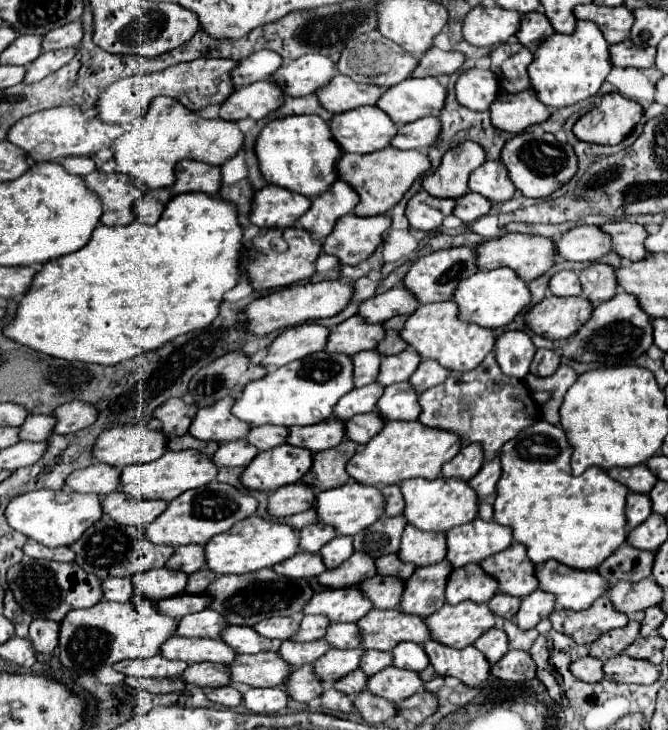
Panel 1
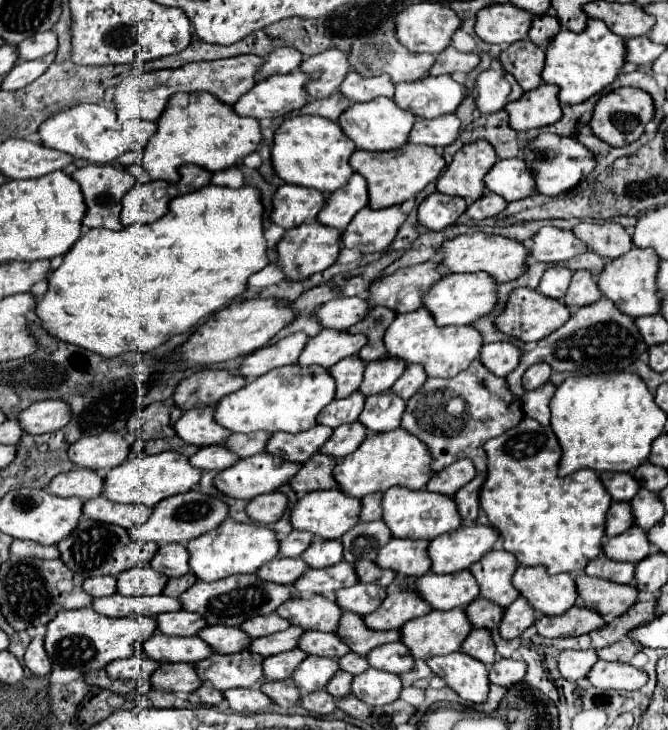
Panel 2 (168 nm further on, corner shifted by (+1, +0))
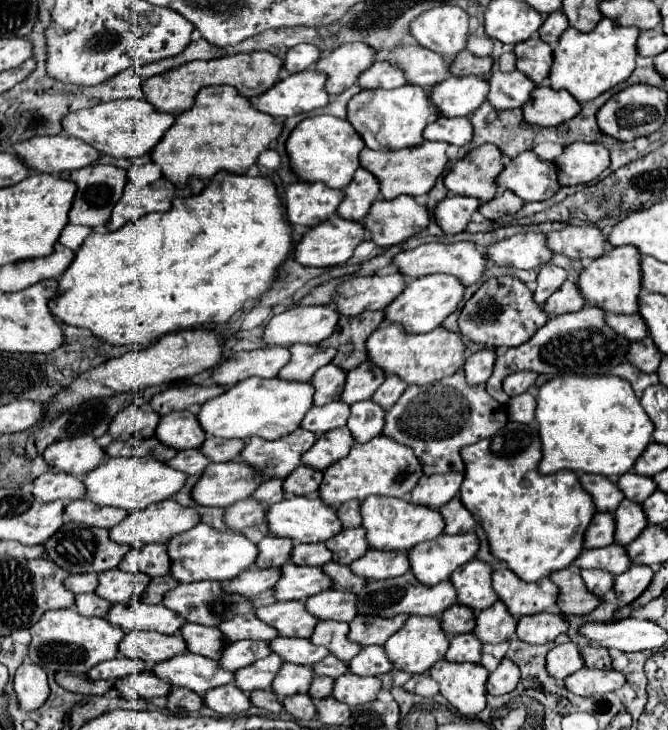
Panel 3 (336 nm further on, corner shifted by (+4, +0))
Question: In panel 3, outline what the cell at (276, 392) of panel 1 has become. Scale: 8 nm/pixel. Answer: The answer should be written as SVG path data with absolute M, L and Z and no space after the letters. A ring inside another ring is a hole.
M249 377L239 381L235 387L227 389L223 395L209 399L201 405L197 421L201 429L211 437L239 437L249 439L259 435L263 439L279 439L295 429L303 415L313 407L313 387L311 383L283 383L283 379L259 379Z

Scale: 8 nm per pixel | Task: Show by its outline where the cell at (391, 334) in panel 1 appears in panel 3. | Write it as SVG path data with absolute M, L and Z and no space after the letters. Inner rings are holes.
M365 311L363 315L351 317L351 319L341 317L339 325L331 333L331 337L321 341L319 345L321 347L335 347L337 355L333 357L331 363L347 373L367 359L365 341L381 321L383 321L381 311Z

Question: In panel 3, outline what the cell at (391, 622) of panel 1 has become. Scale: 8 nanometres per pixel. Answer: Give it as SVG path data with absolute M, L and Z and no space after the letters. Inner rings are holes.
M319 621L315 625L313 635L309 637L309 641L315 643L315 645L327 647L331 655L335 655L337 659L347 663L361 649L359 645L355 645L347 639L347 631L349 631L347 623L323 623L323 621Z

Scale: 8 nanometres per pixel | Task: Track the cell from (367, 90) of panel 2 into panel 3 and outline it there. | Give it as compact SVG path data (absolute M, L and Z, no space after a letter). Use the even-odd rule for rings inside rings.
M375 61L373 67L369 67L357 81L363 89L395 89L401 87L405 81L405 73L399 65L389 61Z

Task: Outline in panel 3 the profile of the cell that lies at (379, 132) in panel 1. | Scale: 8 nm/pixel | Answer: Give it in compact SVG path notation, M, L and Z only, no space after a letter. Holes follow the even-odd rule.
M403 85L397 89L365 89L347 105L347 119L371 149L405 149L423 143L423 129L441 117L431 103L431 89L419 85Z

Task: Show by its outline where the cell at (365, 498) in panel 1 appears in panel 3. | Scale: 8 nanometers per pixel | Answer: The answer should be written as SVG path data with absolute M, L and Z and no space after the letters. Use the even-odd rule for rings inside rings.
M291 497L283 499L271 507L267 507L267 525L269 525L269 535L275 537L287 537L295 543L323 543L337 535L341 531L341 521L337 519L337 513L333 507L327 507L319 497L309 499L309 497Z

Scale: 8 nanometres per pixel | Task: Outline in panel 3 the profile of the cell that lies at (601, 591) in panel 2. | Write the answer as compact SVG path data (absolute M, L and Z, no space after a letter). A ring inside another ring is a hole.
M563 569L563 571L555 571L553 575L549 575L549 579L559 589L557 609L563 615L569 615L569 613L587 615L589 611L593 611L599 605L599 599L587 591L579 573L575 573L571 569Z

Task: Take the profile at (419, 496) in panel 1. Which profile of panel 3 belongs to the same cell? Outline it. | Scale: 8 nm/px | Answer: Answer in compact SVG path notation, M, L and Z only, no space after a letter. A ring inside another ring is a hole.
M379 495L363 499L361 517L361 527L367 529L367 543L377 551L409 551L417 543L435 539L443 533L443 517L439 515L439 511L431 511L429 507L415 507L405 499L379 499ZM385 509L391 513L385 515Z

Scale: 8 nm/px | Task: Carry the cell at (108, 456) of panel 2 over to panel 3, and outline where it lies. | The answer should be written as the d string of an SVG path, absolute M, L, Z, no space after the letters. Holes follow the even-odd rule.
M71 437L63 441L55 441L43 451L43 459L49 467L69 473L69 475L85 475L95 469L105 457L105 451L95 443L93 437Z

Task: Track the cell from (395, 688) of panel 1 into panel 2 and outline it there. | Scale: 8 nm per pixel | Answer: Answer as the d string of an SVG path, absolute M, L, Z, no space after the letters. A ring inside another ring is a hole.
M368 669L354 677L352 693L366 705L386 705L400 697L402 681L394 673Z

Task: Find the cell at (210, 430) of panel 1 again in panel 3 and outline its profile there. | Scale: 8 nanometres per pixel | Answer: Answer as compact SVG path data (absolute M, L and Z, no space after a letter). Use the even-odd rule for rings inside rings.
M173 411L163 415L155 429L155 437L175 451L197 449L205 441L205 435L199 431L199 423L195 423L191 411Z

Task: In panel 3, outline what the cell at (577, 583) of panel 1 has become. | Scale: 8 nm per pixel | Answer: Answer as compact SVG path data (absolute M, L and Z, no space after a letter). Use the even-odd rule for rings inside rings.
M507 567L495 569L491 575L491 587L507 611L515 617L535 615L551 609L557 599L557 587L549 579L539 579L535 583L523 583L515 579Z

